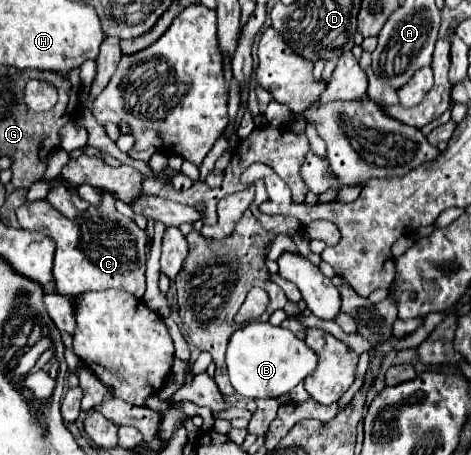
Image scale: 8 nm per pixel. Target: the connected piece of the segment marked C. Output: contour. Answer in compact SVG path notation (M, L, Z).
M110 193L102 195L100 205L92 205L92 213L82 213L74 221L60 215L46 201L24 203L16 209L16 217L22 229L40 231L56 243L52 279L58 295L122 289L136 299L142 299L146 291L146 233L132 219L116 211L114 197Z

